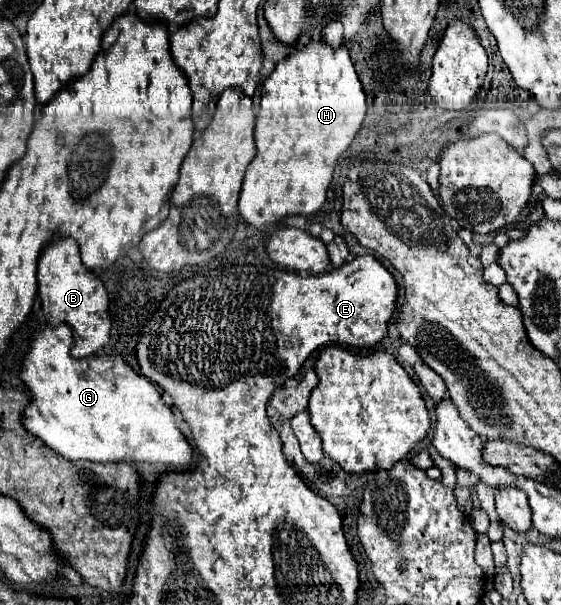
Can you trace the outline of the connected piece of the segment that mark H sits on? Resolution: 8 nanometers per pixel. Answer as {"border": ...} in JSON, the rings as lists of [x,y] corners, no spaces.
{"border":[[[309,42],[303,50],[297,50],[293,52],[289,58],[285,58],[283,62],[279,62],[275,66],[275,70],[271,72],[271,76],[265,80],[263,88],[261,88],[261,110],[257,114],[257,124],[255,124],[255,142],[257,142],[257,156],[253,158],[253,162],[247,166],[247,172],[245,172],[245,180],[243,180],[243,190],[241,190],[241,196],[239,196],[239,216],[245,220],[247,226],[259,230],[259,232],[273,232],[275,226],[279,226],[289,214],[303,214],[303,216],[311,216],[315,214],[327,200],[327,188],[331,184],[331,178],[333,178],[333,170],[335,170],[335,164],[337,160],[347,152],[347,148],[351,146],[351,142],[355,140],[361,124],[363,124],[363,118],[365,118],[365,112],[367,112],[367,102],[365,102],[365,92],[361,88],[361,82],[357,78],[357,72],[353,68],[353,62],[349,58],[349,52],[345,46],[341,46],[339,50],[333,50],[331,46],[323,44],[323,42]]]}

